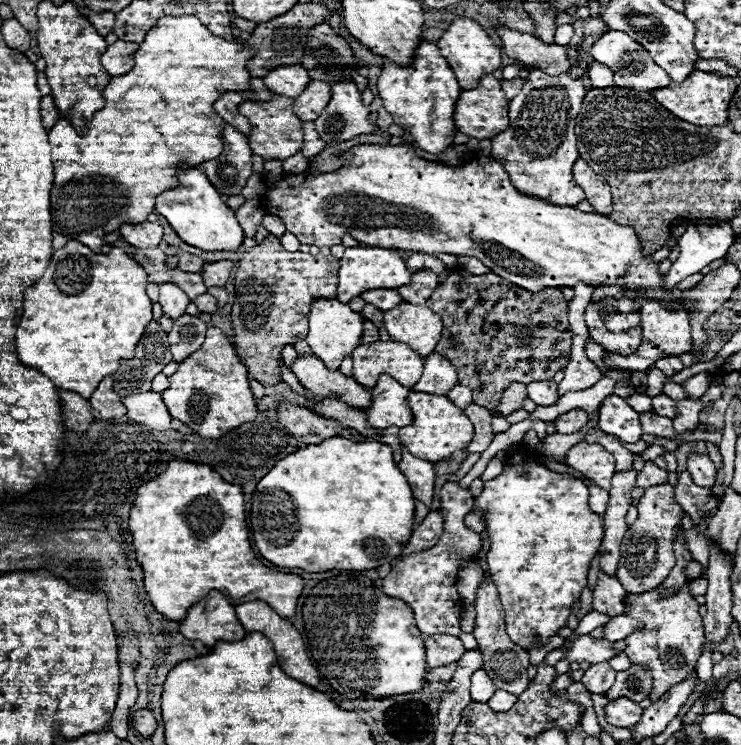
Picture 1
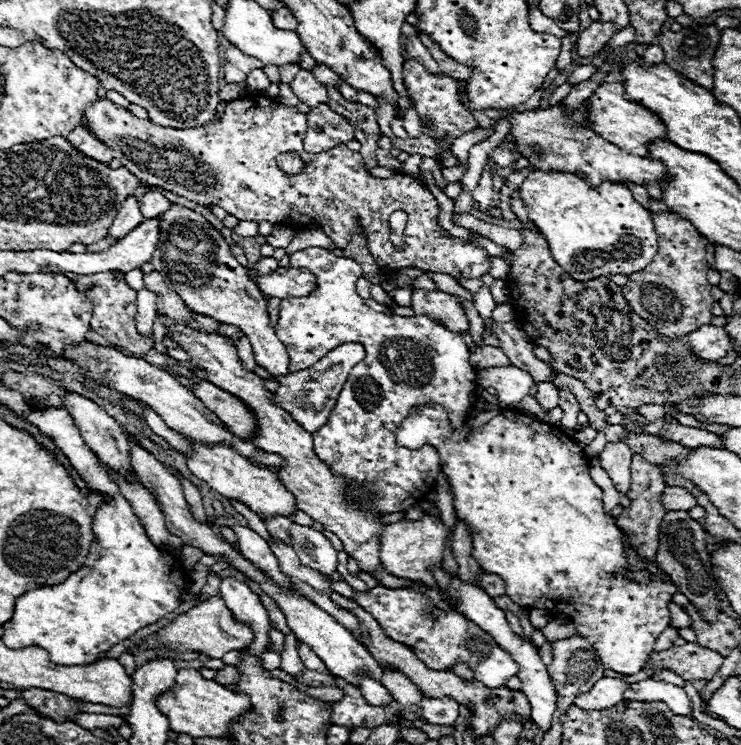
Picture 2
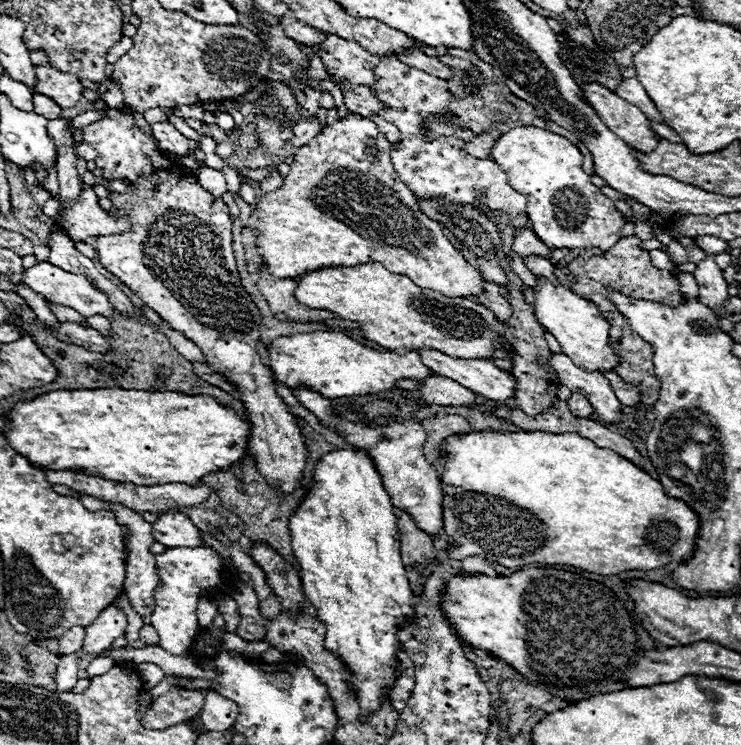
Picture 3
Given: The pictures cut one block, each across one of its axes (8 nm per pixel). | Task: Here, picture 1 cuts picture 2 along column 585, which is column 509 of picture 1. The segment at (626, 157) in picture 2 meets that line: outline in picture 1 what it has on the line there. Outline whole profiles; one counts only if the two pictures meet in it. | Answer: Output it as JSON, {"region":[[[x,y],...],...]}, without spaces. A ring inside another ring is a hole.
{"region":[[[532,70],[520,94],[510,100],[510,126],[492,138],[492,158],[506,168],[520,192],[564,206],[584,200],[582,188],[572,178],[572,164],[578,160],[574,126],[584,92],[584,84],[568,74],[548,76]]]}

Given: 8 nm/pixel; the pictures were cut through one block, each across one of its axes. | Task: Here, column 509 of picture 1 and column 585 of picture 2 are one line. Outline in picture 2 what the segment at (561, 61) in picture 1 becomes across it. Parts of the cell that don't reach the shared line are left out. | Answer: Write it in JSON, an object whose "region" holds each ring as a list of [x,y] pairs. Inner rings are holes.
{"region":[[[592,22],[584,32],[580,32],[578,42],[576,42],[576,52],[578,56],[590,56],[596,54],[614,34],[616,26],[612,22]]]}

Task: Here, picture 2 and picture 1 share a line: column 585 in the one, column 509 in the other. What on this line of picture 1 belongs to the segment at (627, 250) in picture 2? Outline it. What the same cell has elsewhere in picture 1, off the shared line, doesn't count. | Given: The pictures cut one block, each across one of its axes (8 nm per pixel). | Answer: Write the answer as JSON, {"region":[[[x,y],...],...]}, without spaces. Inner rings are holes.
{"region":[[[358,144],[340,156],[342,166],[334,172],[320,174],[314,160],[316,156],[310,158],[310,164],[302,174],[282,172],[278,178],[272,178],[270,186],[266,186],[260,196],[266,212],[278,216],[286,224],[286,230],[296,234],[300,244],[316,244],[320,248],[334,246],[342,242],[344,234],[350,234],[362,244],[376,244],[384,248],[474,256],[494,274],[530,292],[586,282],[592,286],[626,286],[632,294],[642,292],[652,300],[682,300],[678,290],[660,290],[664,278],[658,274],[658,264],[654,264],[652,256],[642,256],[640,240],[630,226],[620,226],[594,212],[580,212],[574,206],[556,206],[522,194],[512,186],[504,166],[494,158],[482,156],[472,158],[462,166],[448,166],[416,156],[412,146],[406,144]],[[630,266],[632,274],[626,274]]]}

